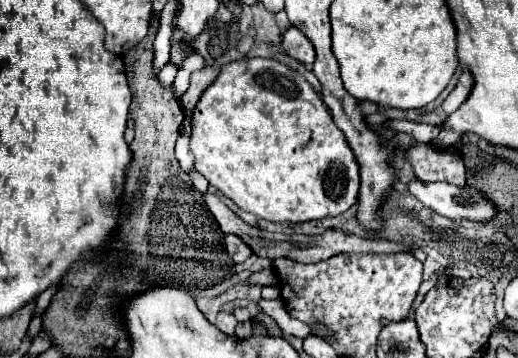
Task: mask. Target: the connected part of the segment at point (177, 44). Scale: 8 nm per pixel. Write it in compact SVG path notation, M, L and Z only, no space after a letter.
M176 23L172 25L174 33L172 33L172 51L170 51L170 61L180 69L182 67L182 61L188 57L188 53L192 53L192 45L190 45L190 39L186 37L186 33L182 33L182 29L176 27Z

